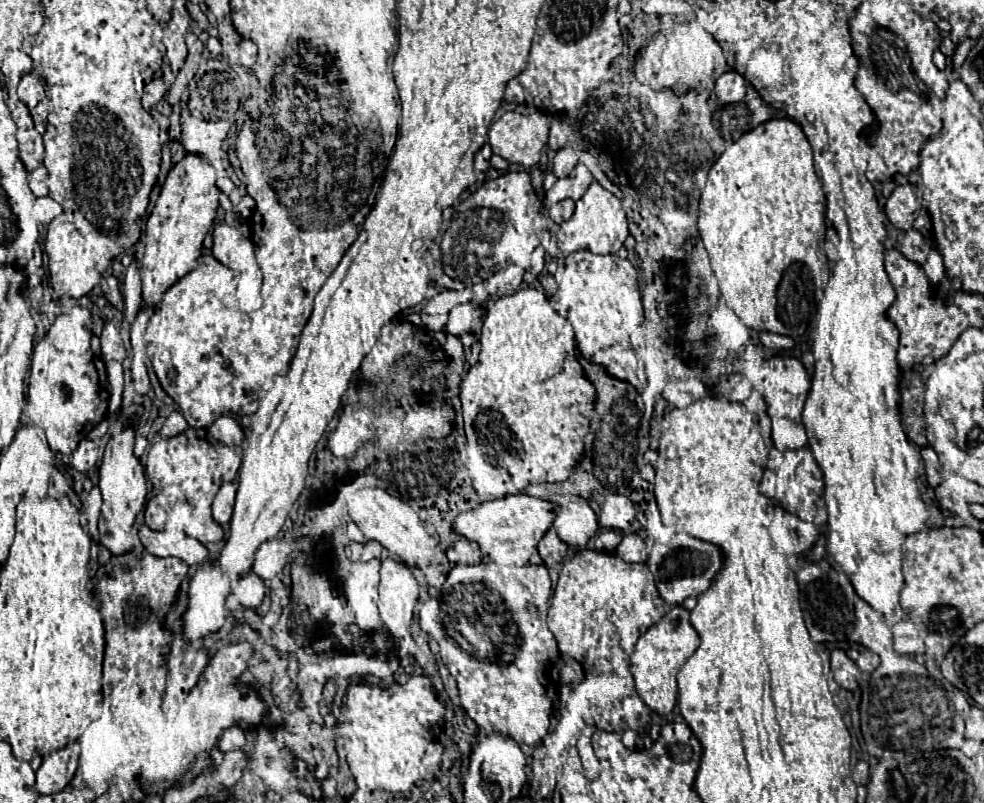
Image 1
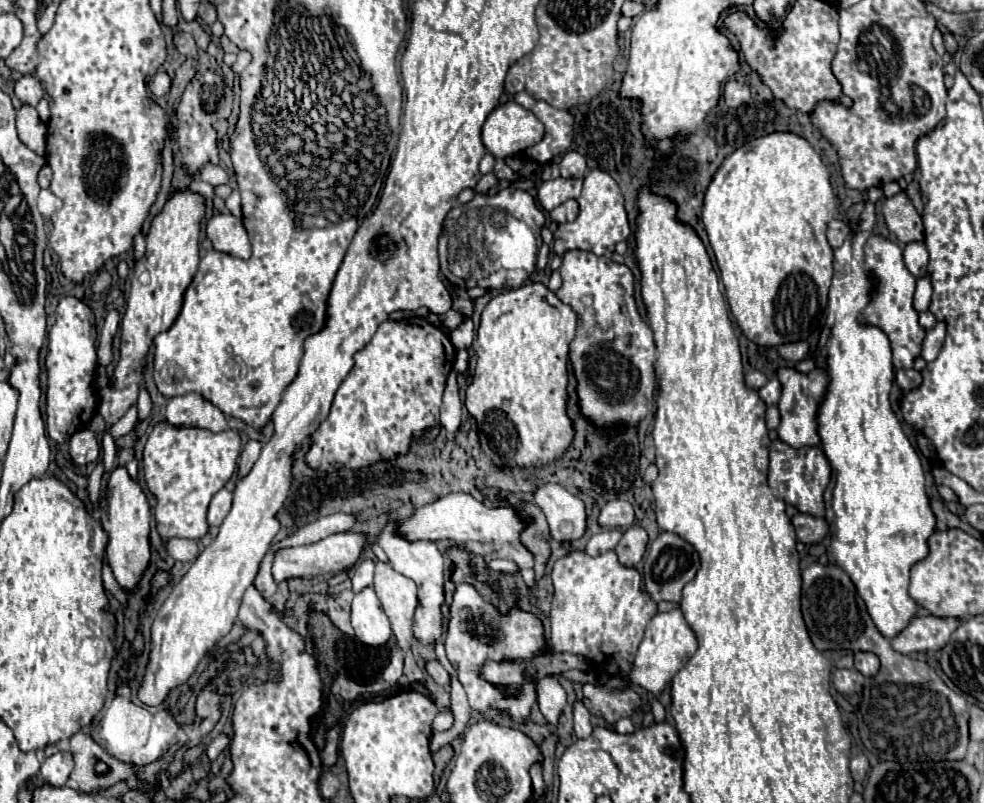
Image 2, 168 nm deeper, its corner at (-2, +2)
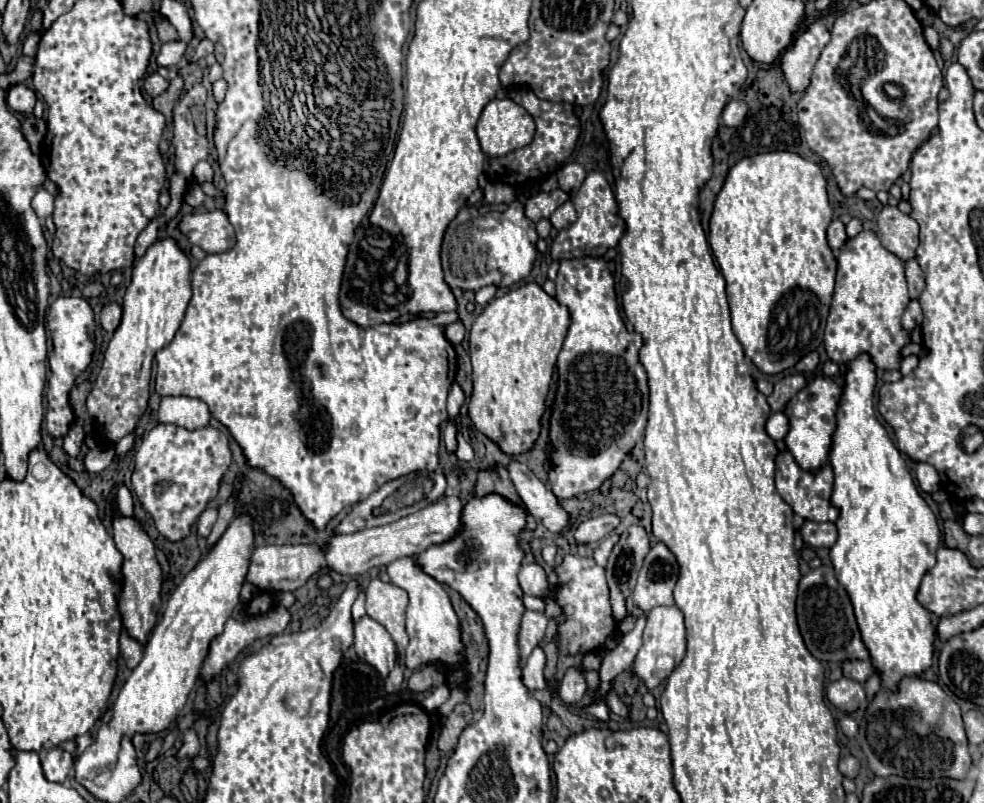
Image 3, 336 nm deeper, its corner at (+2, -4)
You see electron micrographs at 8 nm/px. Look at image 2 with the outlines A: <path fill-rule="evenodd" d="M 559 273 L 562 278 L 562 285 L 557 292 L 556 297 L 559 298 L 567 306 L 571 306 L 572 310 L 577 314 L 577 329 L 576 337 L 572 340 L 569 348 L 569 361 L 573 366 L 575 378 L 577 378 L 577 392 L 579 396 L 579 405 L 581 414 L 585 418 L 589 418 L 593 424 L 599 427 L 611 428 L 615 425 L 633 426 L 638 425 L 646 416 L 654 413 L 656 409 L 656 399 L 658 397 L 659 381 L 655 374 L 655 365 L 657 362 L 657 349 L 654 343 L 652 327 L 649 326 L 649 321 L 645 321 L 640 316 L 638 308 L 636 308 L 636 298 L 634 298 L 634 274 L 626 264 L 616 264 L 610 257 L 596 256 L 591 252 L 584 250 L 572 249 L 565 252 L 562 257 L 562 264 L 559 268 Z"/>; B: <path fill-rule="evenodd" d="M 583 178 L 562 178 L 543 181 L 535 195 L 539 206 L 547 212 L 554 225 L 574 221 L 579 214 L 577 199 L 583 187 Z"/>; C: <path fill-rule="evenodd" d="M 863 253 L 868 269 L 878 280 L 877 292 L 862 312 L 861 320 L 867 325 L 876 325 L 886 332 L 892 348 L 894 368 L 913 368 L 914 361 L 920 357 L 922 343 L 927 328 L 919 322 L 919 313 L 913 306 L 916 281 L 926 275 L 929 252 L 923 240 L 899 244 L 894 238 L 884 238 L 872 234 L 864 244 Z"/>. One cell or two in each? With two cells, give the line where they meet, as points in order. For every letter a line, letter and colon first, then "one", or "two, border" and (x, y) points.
A: one
B: two, border (576, 199), (566, 199), (554, 207), (548, 214)
C: two, border (902, 245), (902, 260), (906, 268), (916, 279)

